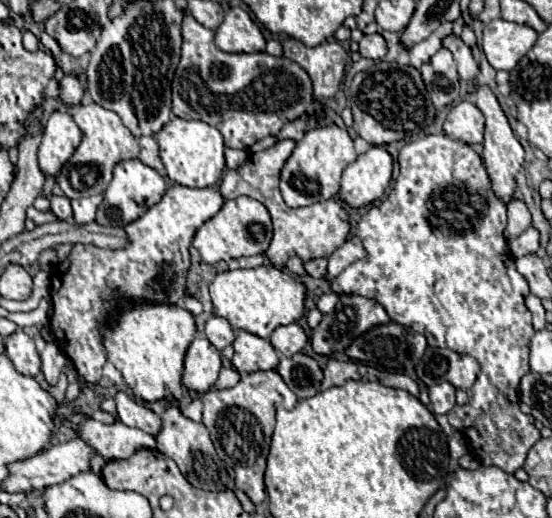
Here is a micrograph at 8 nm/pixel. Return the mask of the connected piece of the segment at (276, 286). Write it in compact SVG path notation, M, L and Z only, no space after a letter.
M272 265L254 269L236 269L218 273L210 281L210 295L214 303L214 315L224 317L232 329L242 329L258 337L268 339L278 325L290 325L304 313L306 289L290 273Z

